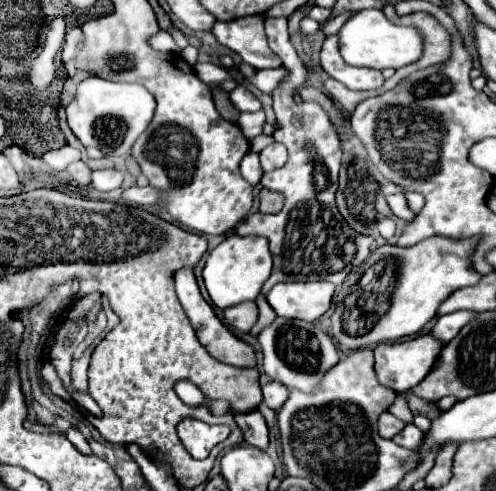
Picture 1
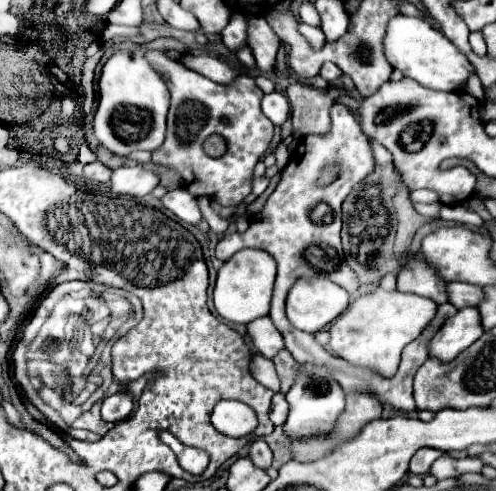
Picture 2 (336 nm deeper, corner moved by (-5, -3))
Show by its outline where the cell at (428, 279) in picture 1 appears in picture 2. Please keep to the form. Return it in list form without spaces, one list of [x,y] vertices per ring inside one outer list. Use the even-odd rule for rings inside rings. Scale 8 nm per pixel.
[[[376,287],[372,293],[360,295],[350,307],[330,325],[330,349],[336,357],[354,367],[368,367],[380,377],[394,377],[402,349],[412,343],[422,329],[432,321],[438,305],[432,299],[422,299],[412,293],[384,291]]]

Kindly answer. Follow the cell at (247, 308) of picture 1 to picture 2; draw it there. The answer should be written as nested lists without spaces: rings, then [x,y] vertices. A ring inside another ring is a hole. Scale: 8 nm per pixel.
[[[260,317],[252,323],[248,323],[248,333],[254,341],[256,351],[268,359],[272,359],[278,351],[284,349],[284,339],[278,333],[278,329],[274,327],[270,317]]]

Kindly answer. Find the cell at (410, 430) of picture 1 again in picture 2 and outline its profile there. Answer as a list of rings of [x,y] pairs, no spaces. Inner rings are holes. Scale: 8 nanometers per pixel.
[[[428,447],[418,449],[418,451],[414,453],[412,461],[410,461],[410,473],[414,473],[414,475],[426,475],[426,473],[430,471],[432,463],[434,463],[440,455],[442,455],[442,453],[440,453],[438,449],[428,449]]]

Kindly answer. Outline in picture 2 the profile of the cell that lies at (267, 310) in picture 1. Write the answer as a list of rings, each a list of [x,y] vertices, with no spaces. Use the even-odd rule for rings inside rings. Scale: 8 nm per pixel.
[[[280,351],[280,353],[274,357],[274,365],[276,365],[278,377],[280,377],[280,381],[282,381],[280,391],[286,395],[288,389],[294,385],[294,379],[296,379],[296,375],[298,375],[296,361],[294,361],[294,357],[292,357],[288,351]]]

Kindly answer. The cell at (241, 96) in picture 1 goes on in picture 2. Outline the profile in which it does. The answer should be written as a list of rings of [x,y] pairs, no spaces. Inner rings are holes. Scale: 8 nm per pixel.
[[[272,91],[268,95],[264,95],[262,99],[262,113],[274,123],[274,125],[282,125],[288,115],[290,115],[290,103],[288,103],[288,97],[278,93],[278,91]]]

